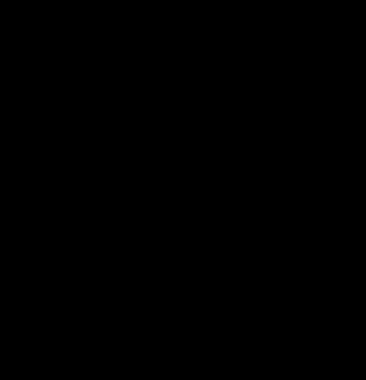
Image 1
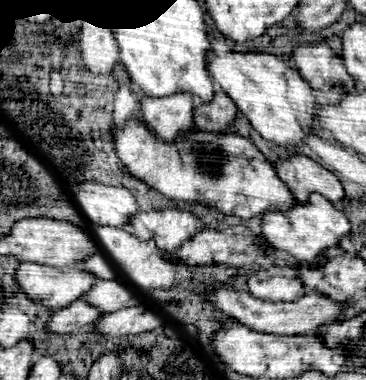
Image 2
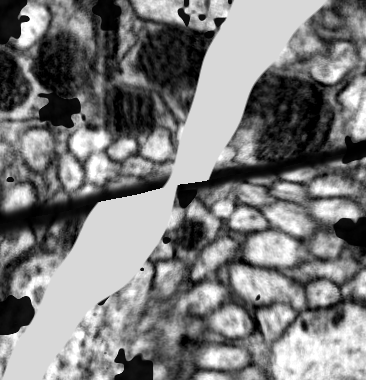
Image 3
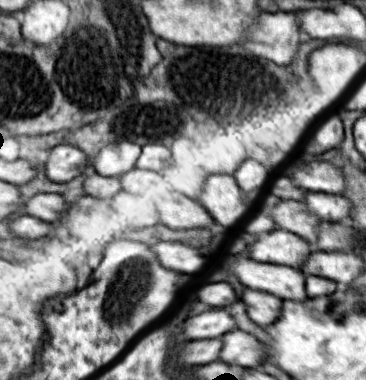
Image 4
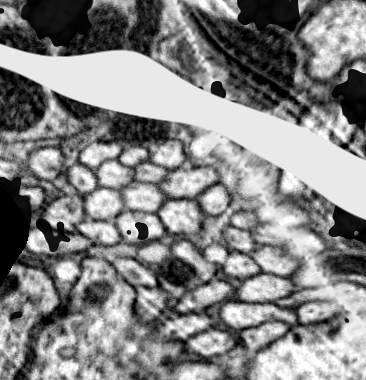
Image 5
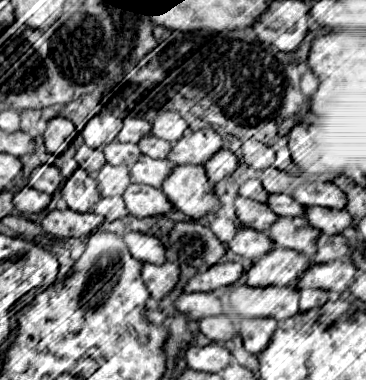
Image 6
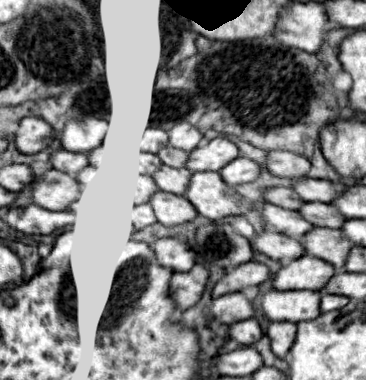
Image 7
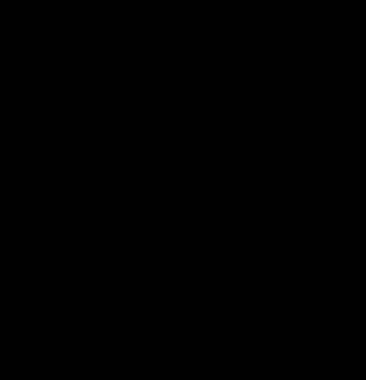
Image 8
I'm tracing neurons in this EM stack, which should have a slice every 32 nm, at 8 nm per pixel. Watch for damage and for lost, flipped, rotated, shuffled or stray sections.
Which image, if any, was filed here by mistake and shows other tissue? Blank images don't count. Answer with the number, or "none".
2

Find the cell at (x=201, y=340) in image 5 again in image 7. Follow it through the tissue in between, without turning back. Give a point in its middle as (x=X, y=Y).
(x=250, y=332)

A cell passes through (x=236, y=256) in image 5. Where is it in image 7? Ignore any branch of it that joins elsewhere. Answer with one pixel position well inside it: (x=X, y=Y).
(x=287, y=250)

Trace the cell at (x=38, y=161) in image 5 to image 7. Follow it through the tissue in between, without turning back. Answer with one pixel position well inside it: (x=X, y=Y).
(x=34, y=135)

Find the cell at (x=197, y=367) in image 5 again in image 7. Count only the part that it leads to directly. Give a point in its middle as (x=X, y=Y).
(x=247, y=361)

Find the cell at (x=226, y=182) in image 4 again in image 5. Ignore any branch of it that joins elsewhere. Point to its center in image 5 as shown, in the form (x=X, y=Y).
(x=184, y=218)

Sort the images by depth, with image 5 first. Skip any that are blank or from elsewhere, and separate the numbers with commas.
5, 3, 6, 4, 7

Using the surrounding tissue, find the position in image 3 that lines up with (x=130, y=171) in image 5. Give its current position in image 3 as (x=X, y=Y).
(x=116, y=165)

